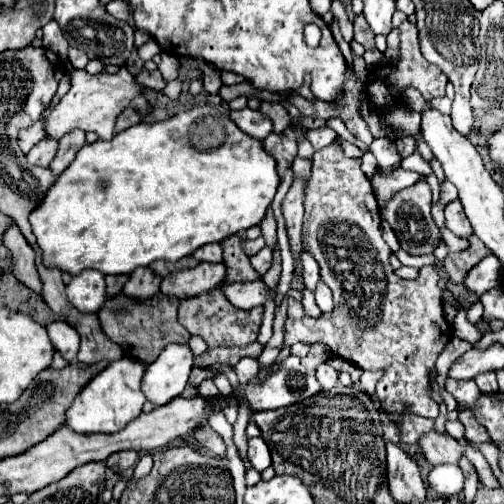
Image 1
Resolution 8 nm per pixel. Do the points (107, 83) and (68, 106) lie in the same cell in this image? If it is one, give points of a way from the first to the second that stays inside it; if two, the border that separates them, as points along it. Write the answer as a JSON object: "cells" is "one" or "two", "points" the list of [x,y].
{"cells":"one","points":[[75,111]]}

